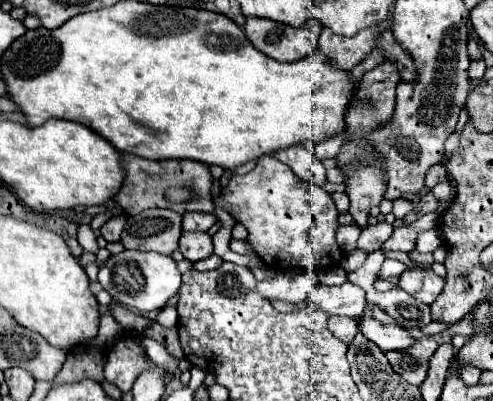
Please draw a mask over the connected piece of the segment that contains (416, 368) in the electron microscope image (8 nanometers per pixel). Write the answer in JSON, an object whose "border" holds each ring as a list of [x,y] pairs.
{"border":[[[418,339],[414,345],[410,345],[404,351],[388,351],[386,357],[392,365],[392,369],[402,375],[412,385],[422,385],[426,373],[428,373],[428,361],[434,355],[438,343],[434,339]]]}

